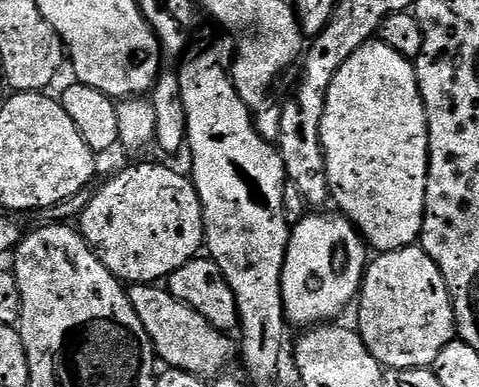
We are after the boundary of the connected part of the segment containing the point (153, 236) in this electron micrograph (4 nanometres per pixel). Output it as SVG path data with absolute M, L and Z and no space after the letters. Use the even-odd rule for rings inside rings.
M134 165L131 169L126 169L123 173L118 173L95 197L91 196L86 202L86 210L80 215L80 232L82 238L90 244L94 254L108 267L112 276L117 277L123 283L158 283L169 278L171 273L175 273L184 263L191 260L203 248L204 245L204 219L202 218L202 204L198 198L198 192L194 186L193 180L182 173L177 173L174 169L169 169L166 165Z

